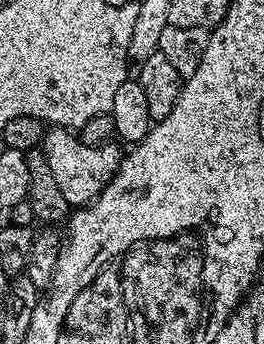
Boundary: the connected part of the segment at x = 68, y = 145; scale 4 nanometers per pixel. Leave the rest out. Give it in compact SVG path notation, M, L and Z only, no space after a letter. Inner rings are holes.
M53 127L45 134L43 148L51 172L55 174L55 183L59 183L59 191L63 191L63 199L71 207L84 207L96 199L105 190L107 183L113 181L117 169L121 165L123 149L120 144L88 145L83 143L76 132Z

